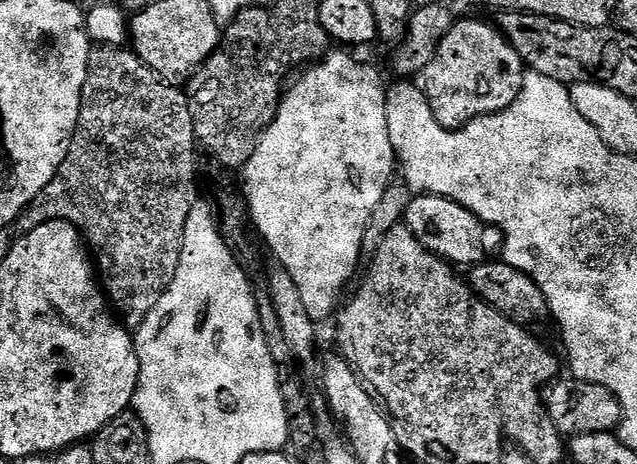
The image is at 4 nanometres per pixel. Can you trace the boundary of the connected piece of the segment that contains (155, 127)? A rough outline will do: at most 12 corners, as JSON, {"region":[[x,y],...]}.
{"region":[[90,51],[64,164],[19,231],[71,222],[123,326],[200,198],[190,100]]}

